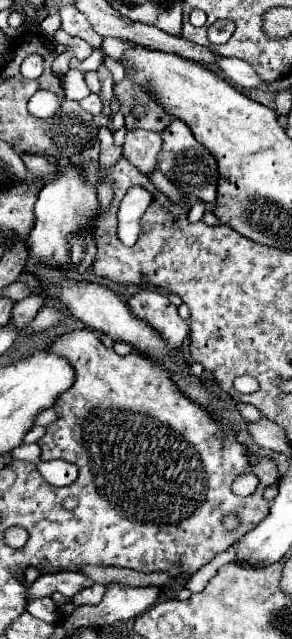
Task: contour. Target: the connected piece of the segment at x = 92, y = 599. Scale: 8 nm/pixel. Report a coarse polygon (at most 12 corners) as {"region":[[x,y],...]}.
{"region":[[103,585],[79,591],[71,603],[75,607],[99,605]]}

